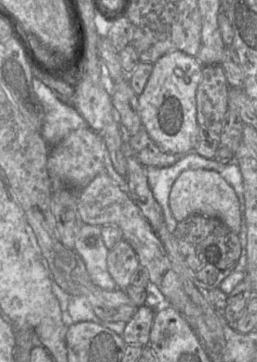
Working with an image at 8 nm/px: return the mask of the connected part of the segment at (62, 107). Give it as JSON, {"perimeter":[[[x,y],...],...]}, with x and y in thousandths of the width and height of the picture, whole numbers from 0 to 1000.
{"perimeter":[[[132,210],[125,229],[175,309],[156,370],[191,403],[226,398],[276,362],[346,351],[280,287],[233,279],[156,218]]]}

